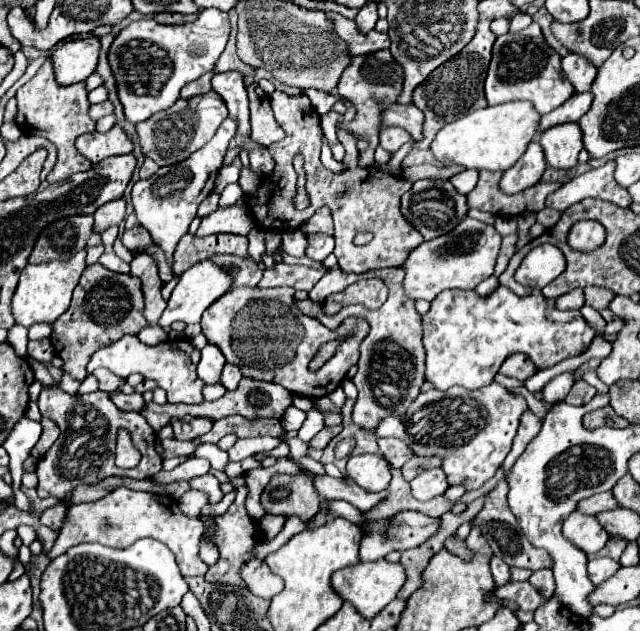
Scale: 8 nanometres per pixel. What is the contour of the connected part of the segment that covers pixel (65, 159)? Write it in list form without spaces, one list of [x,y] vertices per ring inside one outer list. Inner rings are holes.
[[[47,59],[37,71],[37,75],[17,91],[17,105],[19,105],[17,125],[27,127],[29,131],[35,129],[39,135],[45,135],[57,147],[57,163],[47,177],[49,183],[57,183],[57,181],[71,177],[73,173],[91,169],[91,163],[83,155],[79,155],[75,149],[75,139],[79,135],[95,131],[95,121],[87,113],[89,101],[87,101],[85,83],[73,83],[69,87],[59,87],[55,83],[51,61]]]

